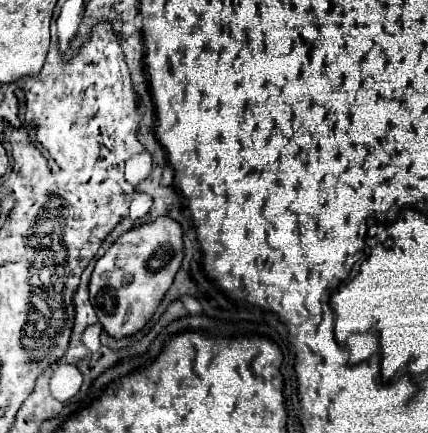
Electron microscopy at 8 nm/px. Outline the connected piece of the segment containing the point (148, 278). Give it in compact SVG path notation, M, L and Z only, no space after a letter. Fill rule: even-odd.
M169 215L125 231L97 261L89 283L91 303L103 329L111 337L125 337L139 331L171 287L183 257L183 229Z

